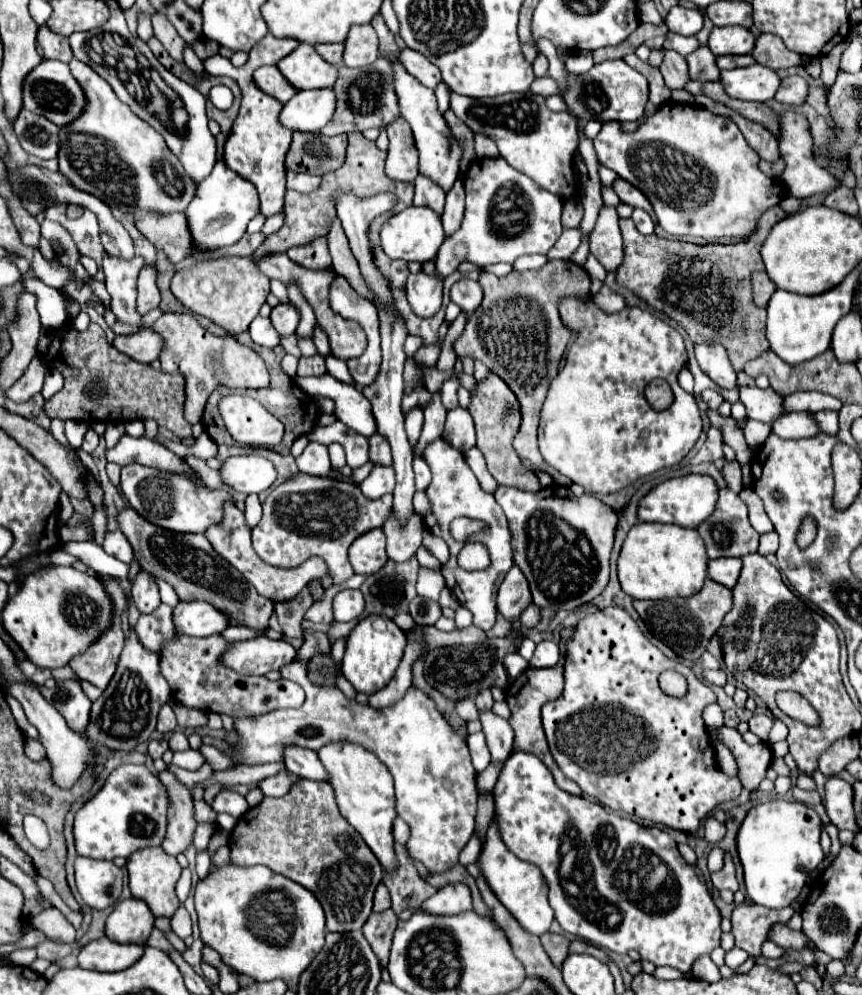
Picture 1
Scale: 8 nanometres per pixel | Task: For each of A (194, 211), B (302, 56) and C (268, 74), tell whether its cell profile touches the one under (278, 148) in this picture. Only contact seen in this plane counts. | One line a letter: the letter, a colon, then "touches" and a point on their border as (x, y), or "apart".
A: touches (246, 179)
B: touches (288, 54)
C: touches (261, 88)

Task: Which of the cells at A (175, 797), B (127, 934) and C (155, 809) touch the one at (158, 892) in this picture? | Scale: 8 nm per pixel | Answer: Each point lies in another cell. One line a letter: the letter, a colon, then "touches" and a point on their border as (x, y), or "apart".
A: touches (167, 852)
B: touches (146, 903)
C: touches (144, 847)

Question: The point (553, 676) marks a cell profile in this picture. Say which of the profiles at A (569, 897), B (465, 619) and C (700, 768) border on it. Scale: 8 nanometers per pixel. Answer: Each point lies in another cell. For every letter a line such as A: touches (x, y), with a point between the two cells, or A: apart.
A: touches (550, 771)
B: apart
C: touches (544, 730)

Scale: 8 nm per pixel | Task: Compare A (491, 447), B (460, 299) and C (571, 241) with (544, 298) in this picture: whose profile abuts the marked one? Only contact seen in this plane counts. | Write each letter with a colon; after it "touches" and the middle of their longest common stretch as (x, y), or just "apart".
A: touches (520, 410)
B: touches (481, 299)
C: touches (560, 258)

